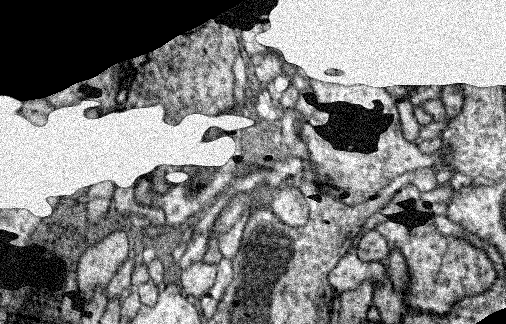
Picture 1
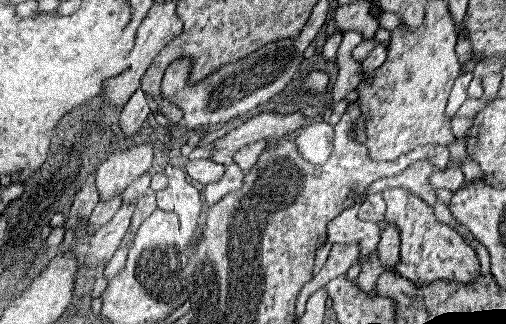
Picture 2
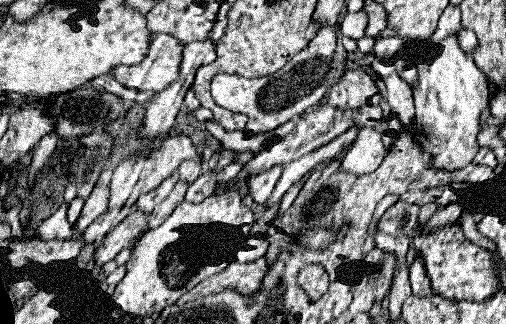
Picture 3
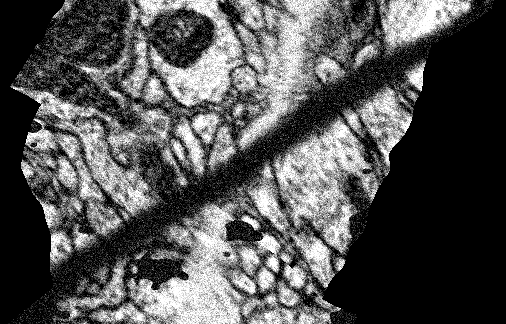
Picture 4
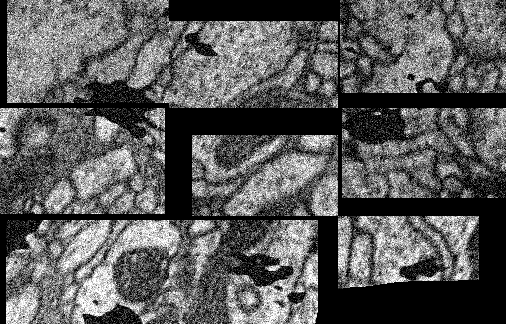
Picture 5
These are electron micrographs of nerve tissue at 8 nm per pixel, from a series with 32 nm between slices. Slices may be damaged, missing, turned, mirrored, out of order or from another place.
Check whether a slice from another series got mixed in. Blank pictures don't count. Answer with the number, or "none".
none

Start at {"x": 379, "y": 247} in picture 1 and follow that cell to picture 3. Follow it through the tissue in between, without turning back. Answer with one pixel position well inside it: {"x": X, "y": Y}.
{"x": 401, "y": 219}

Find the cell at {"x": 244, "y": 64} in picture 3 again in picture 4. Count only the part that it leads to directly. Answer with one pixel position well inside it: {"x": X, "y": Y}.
{"x": 322, "y": 169}

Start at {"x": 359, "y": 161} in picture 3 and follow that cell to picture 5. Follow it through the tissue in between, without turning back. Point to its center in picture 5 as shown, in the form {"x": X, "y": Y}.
{"x": 327, "y": 202}

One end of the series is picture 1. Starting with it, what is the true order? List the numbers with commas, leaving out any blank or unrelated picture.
1, 2, 5, 4, 3

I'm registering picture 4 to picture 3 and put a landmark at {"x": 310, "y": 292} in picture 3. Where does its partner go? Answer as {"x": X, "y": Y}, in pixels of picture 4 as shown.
{"x": 82, "y": 120}

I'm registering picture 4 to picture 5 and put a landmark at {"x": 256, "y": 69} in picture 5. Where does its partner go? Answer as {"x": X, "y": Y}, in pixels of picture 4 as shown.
{"x": 286, "y": 168}

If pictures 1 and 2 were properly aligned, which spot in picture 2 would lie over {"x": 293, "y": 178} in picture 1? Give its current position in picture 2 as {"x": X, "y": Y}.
{"x": 329, "y": 118}

